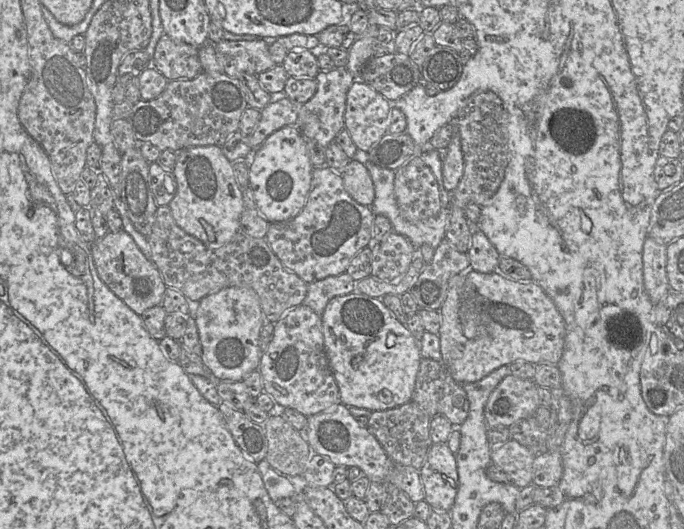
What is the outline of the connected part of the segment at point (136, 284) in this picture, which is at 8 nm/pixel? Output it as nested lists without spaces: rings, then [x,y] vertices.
[[[109,231],[103,238],[90,243],[90,251],[100,279],[137,315],[161,304],[166,290],[163,278],[126,231]]]

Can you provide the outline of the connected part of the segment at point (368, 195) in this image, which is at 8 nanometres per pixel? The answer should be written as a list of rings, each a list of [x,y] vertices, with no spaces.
[[[350,160],[342,174],[345,190],[359,204],[371,206],[374,196],[374,184],[366,166],[356,160]]]

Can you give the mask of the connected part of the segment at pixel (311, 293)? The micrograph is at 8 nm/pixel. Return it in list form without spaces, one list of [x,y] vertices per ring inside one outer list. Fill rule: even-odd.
[[[346,272],[309,283],[303,304],[321,316],[332,298],[354,292],[356,283]]]

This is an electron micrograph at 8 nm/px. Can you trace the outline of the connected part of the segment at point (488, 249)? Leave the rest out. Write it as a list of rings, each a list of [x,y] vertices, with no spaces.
[[[474,228],[467,256],[472,270],[480,273],[498,271],[497,265],[500,254],[487,236],[479,229]]]

